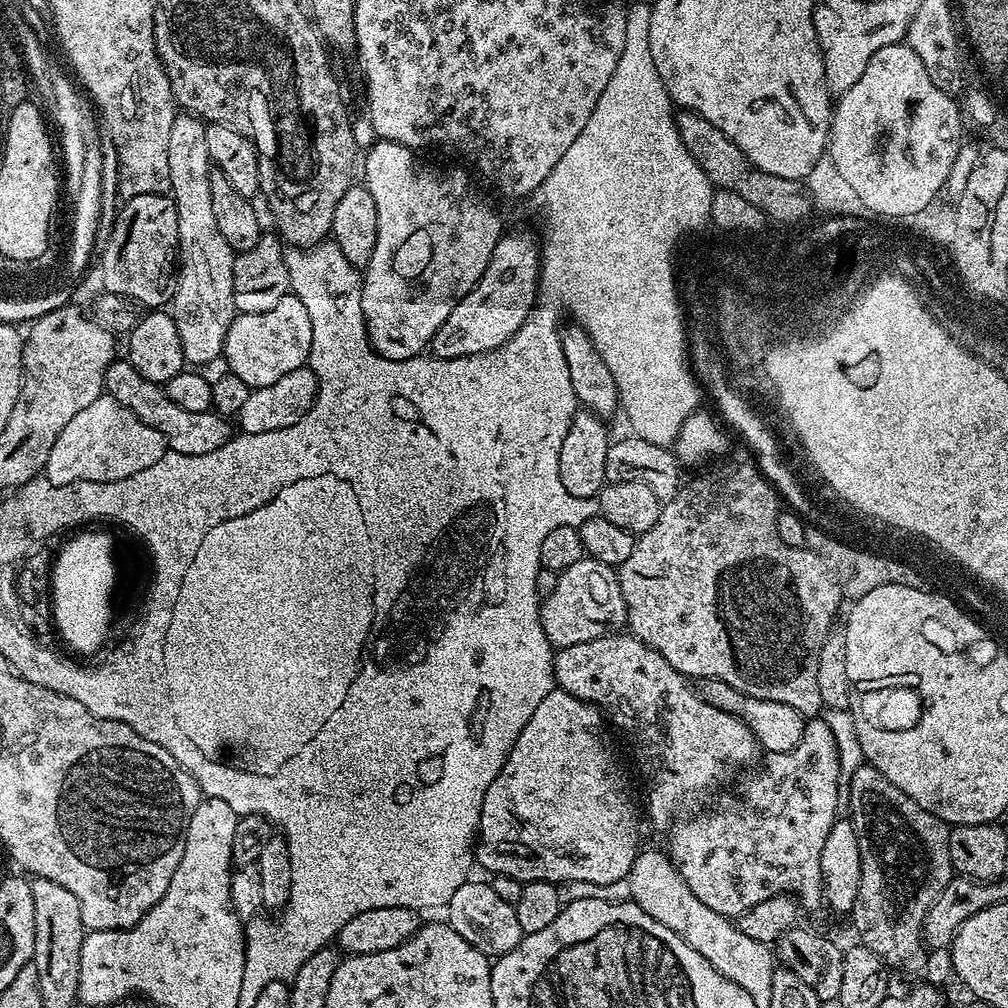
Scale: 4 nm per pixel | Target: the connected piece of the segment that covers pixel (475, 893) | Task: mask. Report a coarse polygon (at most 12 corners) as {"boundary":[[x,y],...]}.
{"boundary":[[488,882],[458,886],[447,924],[489,958],[525,935]]}

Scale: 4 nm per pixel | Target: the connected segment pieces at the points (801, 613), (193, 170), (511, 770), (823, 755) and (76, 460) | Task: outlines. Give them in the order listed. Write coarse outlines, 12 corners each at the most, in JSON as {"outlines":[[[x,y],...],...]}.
{"outlines":[[[755,463],[663,501],[627,631],[697,681],[821,711],[840,581]],[[206,124],[170,126],[178,275],[170,315],[192,366],[221,359],[237,253],[218,230]],[[553,687],[482,798],[474,860],[627,879],[645,821],[606,717]],[[824,719],[769,752],[740,800],[673,823],[694,898],[739,918],[825,907],[842,808]],[[105,394],[66,422],[42,476],[118,482],[166,438]]]}

